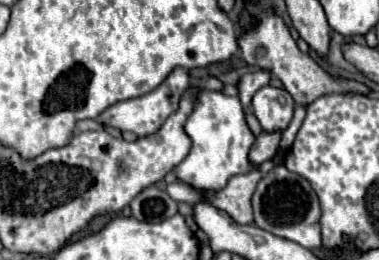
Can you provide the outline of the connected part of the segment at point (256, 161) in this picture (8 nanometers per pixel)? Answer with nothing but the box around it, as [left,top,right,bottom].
[248,132,280,166]

